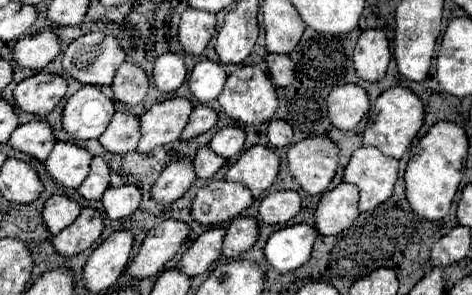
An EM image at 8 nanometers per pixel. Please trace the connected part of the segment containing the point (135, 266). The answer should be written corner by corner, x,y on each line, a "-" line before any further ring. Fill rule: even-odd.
164,220
156,228
152,228
136,258
126,266
126,274
134,278
148,278
162,272
164,264
176,256
182,242
188,238
190,226
180,220

